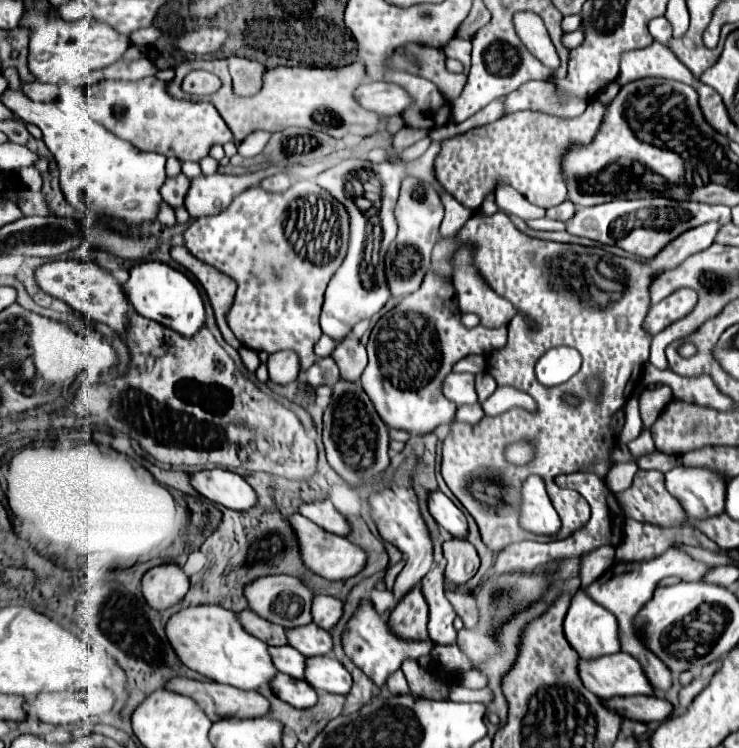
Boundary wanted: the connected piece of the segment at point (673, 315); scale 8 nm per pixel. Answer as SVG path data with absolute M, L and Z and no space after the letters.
M681 288L669 294L665 300L661 300L651 308L645 320L645 326L647 326L645 330L655 336L657 332L661 332L661 328L667 328L675 320L681 320L683 316L687 316L695 304L697 304L697 292L689 288Z

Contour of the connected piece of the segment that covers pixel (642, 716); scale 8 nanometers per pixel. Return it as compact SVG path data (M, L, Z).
M625 696L625 698L611 698L603 700L609 708L619 712L625 718L649 722L663 722L673 714L673 706L665 698L657 696Z

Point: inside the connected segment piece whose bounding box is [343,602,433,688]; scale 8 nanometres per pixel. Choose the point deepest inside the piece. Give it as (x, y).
(369, 642)

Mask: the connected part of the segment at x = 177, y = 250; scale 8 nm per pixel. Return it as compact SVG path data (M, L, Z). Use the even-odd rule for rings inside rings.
M185 246L171 248L171 258L177 264L181 264L183 268L187 268L201 282L201 286L205 288L209 302L215 310L215 318L217 318L217 324L219 324L219 330L221 330L225 342L231 344L235 350L239 350L241 342L235 338L235 334L231 332L231 328L227 324L227 312L233 304L237 284L229 276L225 276L223 272L219 272L213 266L197 260L193 254L189 254L189 250Z

